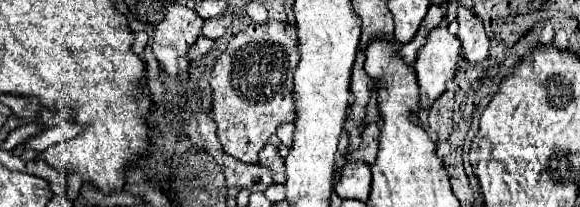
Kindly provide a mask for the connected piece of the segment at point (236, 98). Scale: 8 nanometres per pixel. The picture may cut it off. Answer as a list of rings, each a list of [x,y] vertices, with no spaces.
[[[267,20],[265,24],[249,26],[237,32],[227,50],[215,62],[211,72],[211,88],[213,88],[213,106],[211,114],[217,122],[217,138],[223,144],[223,150],[243,160],[245,164],[257,164],[259,150],[267,144],[269,136],[275,134],[279,124],[295,120],[295,106],[293,106],[293,68],[297,66],[297,30],[291,24],[283,24],[277,20]]]

